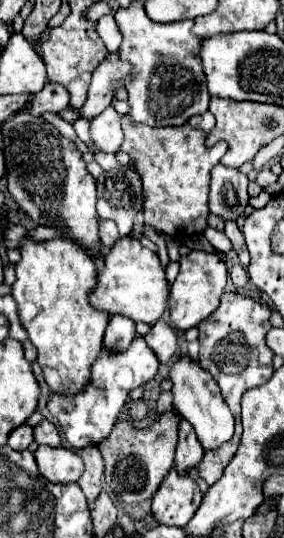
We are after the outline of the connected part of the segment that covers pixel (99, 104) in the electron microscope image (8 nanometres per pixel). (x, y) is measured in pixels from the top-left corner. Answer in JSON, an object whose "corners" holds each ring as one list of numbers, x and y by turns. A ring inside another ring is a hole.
{"corners":[[112,52,92,74,88,100,82,106,82,116,92,118,98,116,104,108,108,108,114,100,114,90,118,84,124,84,132,66,126,60,120,60,118,52]]}

